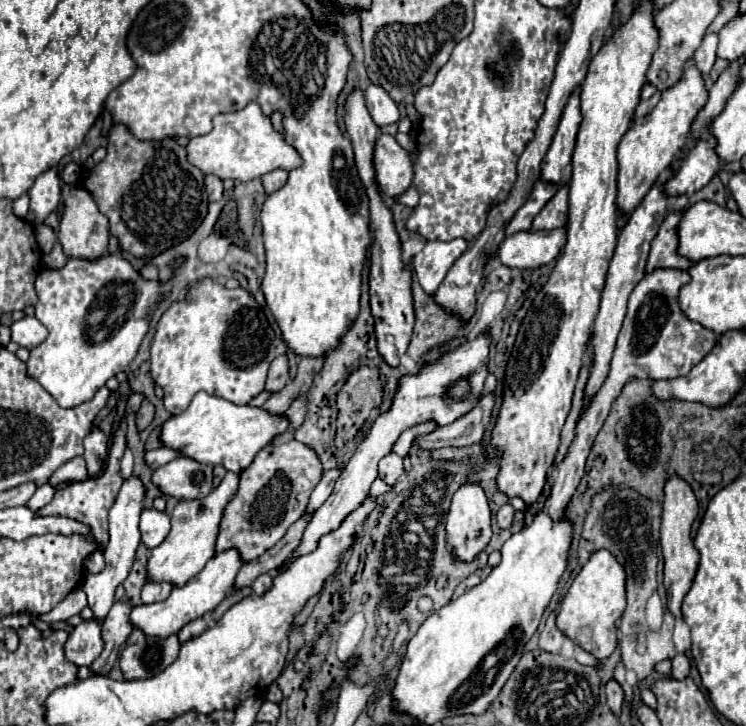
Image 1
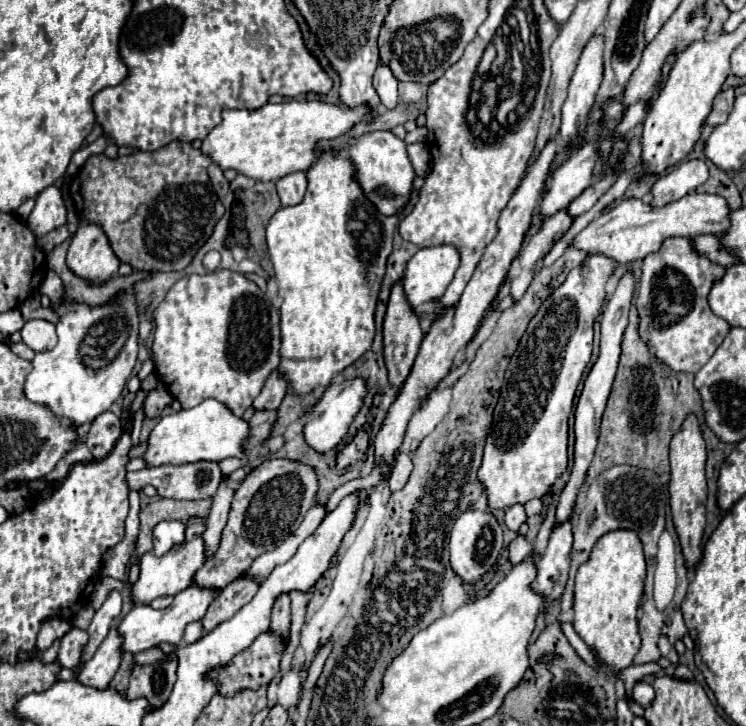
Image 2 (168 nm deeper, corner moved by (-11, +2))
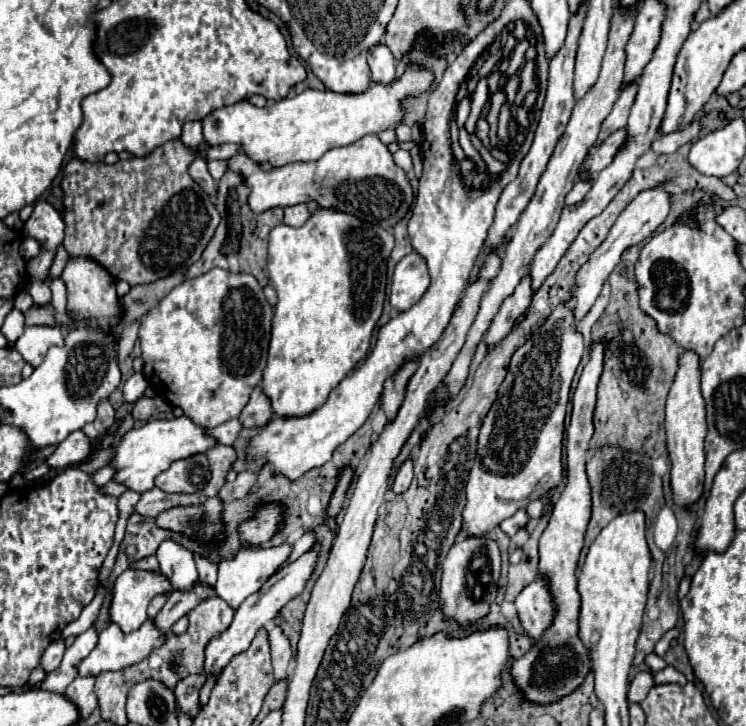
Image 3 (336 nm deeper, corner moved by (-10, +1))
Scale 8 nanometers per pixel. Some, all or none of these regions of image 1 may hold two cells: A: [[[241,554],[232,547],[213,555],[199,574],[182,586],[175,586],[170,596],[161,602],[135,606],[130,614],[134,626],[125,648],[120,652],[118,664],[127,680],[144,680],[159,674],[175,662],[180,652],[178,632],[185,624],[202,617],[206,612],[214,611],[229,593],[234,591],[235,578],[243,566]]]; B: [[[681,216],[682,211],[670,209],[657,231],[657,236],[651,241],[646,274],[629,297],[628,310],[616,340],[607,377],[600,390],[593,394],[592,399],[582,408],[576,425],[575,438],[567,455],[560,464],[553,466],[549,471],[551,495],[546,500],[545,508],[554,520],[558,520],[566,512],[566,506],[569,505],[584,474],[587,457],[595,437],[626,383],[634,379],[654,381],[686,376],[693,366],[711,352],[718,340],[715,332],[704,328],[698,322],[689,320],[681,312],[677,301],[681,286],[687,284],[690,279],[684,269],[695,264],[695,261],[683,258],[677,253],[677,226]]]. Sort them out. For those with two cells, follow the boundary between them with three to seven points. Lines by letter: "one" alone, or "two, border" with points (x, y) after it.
A: two, border (134, 628), (142, 629), (148, 635), (158, 637), (167, 637), (171, 633), (177, 633)
B: two, border (683, 269), (658, 267), (646, 273)

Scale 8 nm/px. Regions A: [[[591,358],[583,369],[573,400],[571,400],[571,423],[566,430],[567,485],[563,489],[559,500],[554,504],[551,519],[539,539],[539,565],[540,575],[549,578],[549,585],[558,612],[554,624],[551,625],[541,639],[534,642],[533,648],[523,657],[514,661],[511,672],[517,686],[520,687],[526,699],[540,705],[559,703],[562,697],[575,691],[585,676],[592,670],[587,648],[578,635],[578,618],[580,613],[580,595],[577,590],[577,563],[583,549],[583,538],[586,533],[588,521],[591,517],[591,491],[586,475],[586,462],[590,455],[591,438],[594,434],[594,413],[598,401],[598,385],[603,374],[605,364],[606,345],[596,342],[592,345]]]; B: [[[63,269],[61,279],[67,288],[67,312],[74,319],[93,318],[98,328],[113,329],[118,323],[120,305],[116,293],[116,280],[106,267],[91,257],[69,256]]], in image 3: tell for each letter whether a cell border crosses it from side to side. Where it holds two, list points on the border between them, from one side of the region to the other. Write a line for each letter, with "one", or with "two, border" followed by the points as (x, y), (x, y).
A: one
B: one

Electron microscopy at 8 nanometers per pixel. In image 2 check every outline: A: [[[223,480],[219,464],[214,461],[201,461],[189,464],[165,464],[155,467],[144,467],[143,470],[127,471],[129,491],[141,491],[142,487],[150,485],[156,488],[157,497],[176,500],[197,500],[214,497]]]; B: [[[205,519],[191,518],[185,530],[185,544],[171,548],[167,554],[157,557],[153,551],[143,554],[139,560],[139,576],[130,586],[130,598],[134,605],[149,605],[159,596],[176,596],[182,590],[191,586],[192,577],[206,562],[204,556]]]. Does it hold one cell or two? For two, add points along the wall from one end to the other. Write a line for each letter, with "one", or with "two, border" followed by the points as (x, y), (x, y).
A: one
B: one

